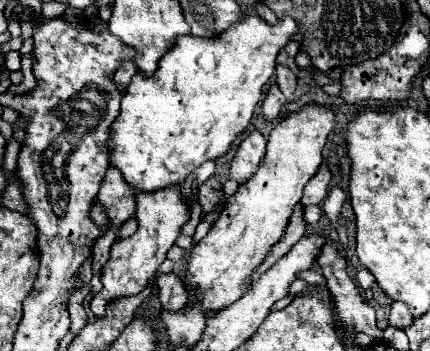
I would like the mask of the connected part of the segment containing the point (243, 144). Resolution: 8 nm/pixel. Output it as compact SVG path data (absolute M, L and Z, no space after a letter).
M250 129L246 137L236 147L236 155L230 163L230 179L244 183L252 173L256 173L266 149L266 139L258 129Z

